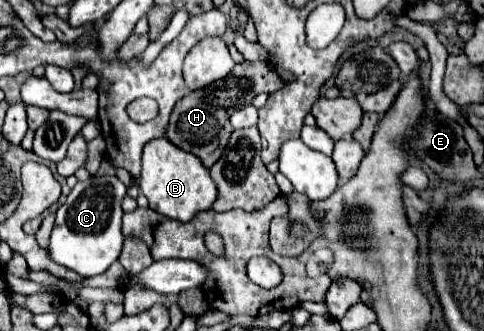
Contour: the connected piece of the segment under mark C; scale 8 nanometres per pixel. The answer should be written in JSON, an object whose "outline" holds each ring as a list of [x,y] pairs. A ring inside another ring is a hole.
{"outline":[[[91,176],[85,182],[77,182],[67,202],[59,206],[55,228],[51,232],[49,254],[57,264],[75,270],[77,274],[91,278],[105,272],[123,250],[121,202],[127,194],[125,184],[117,176]]]}

